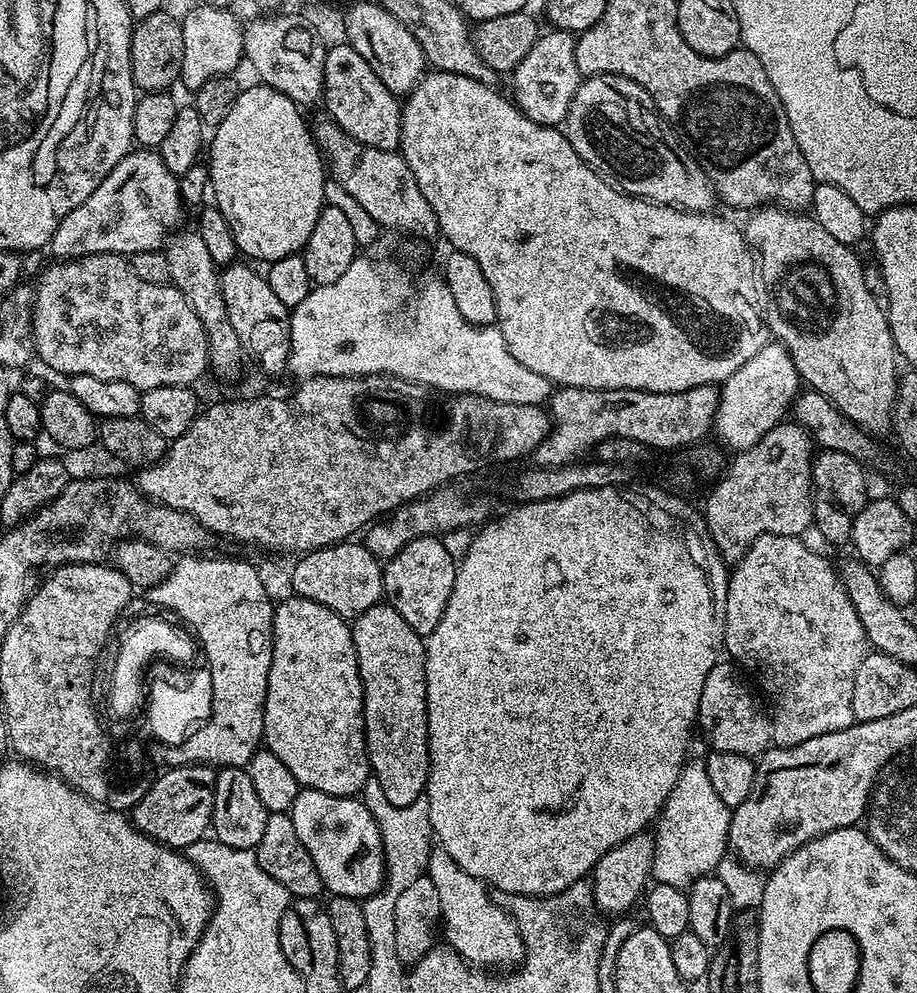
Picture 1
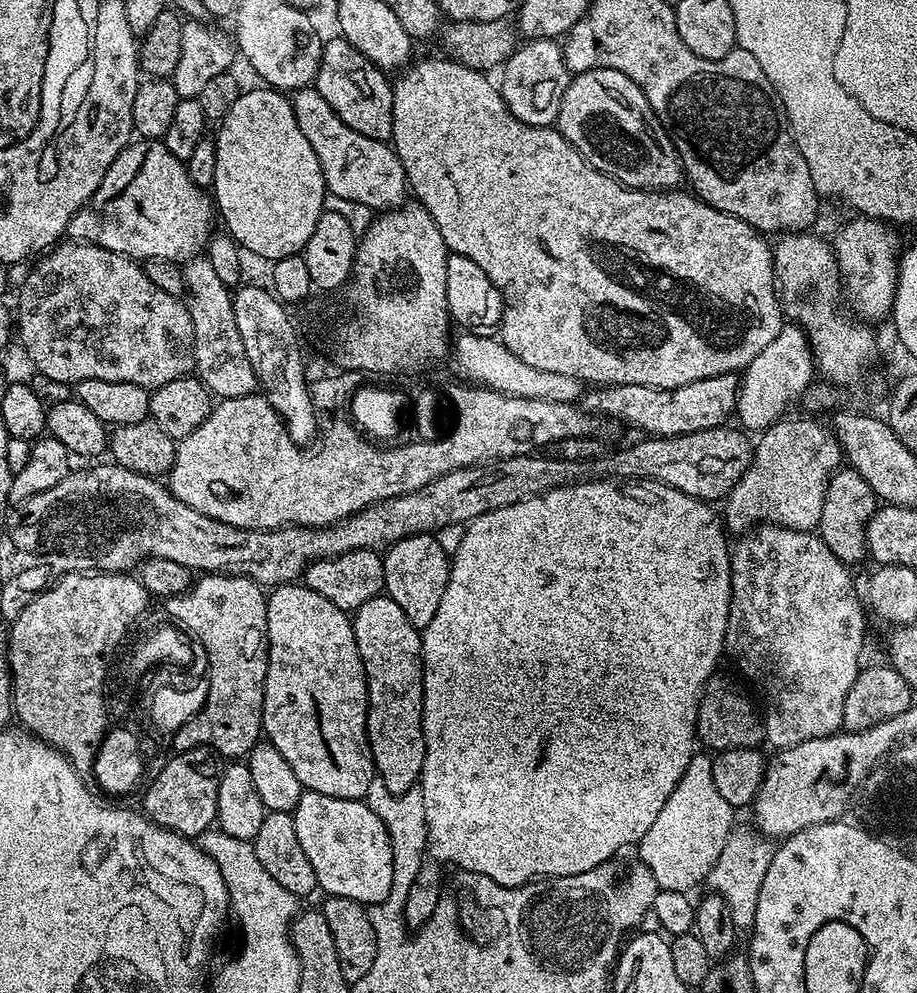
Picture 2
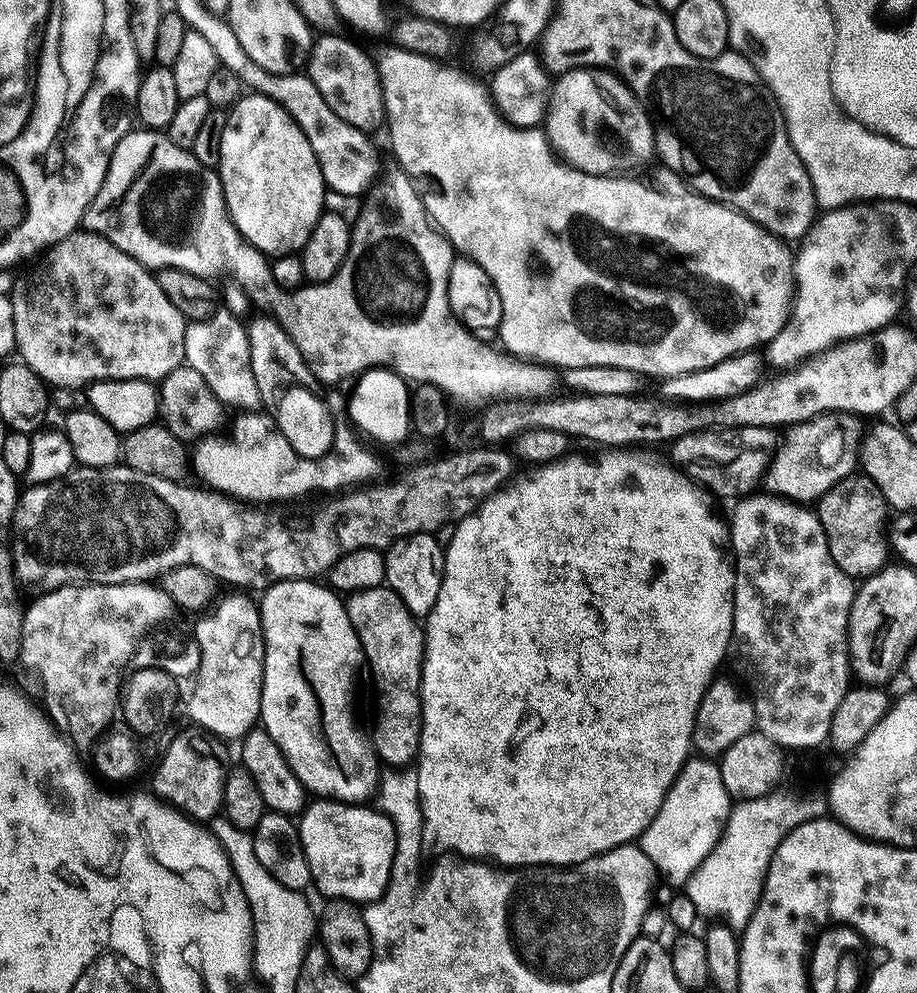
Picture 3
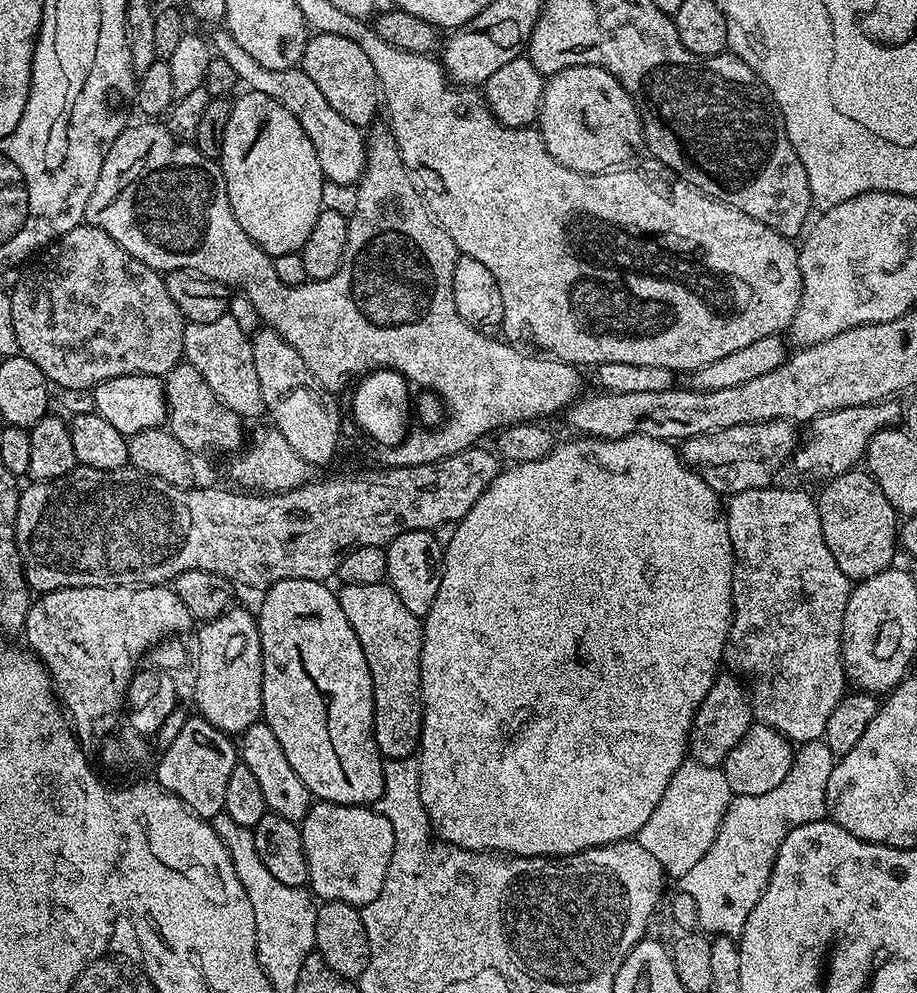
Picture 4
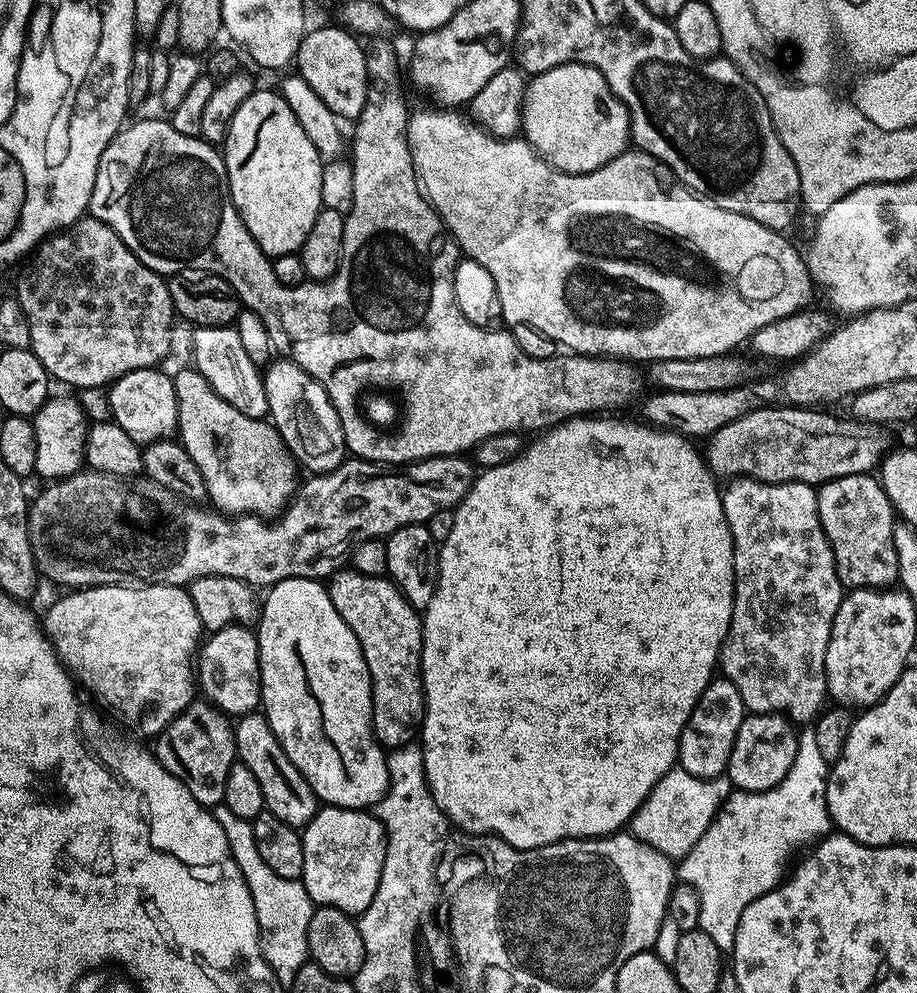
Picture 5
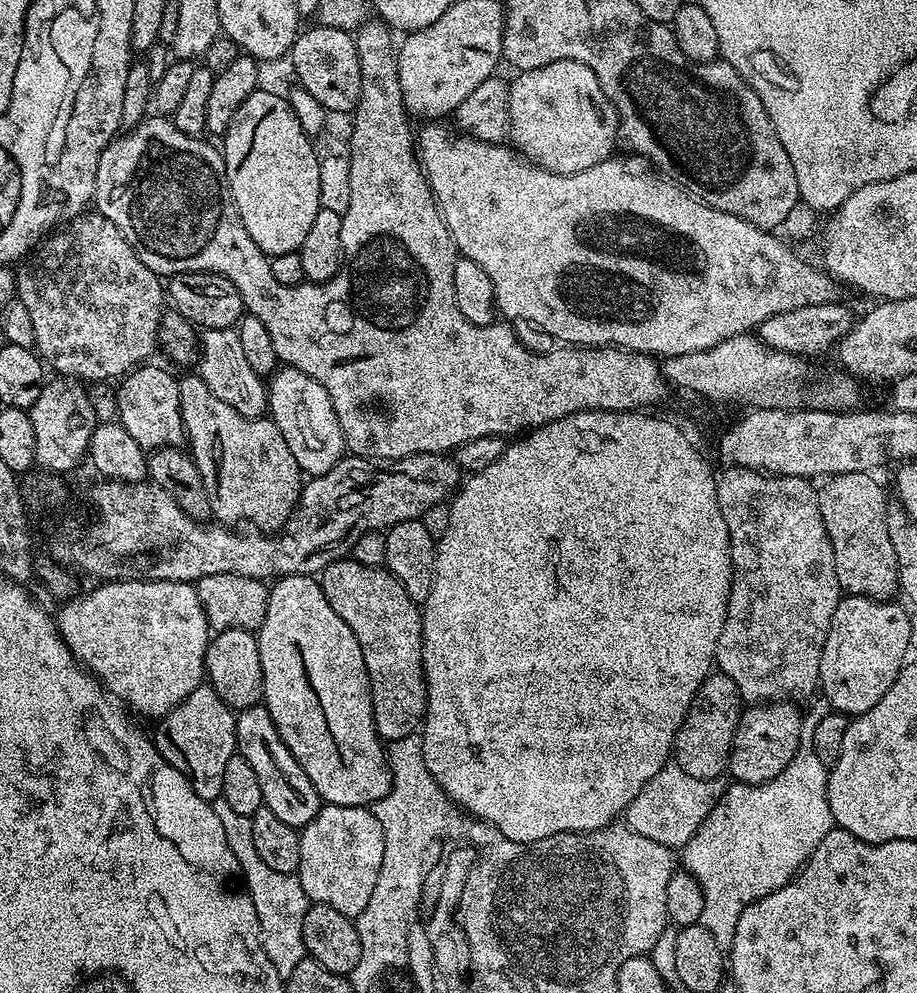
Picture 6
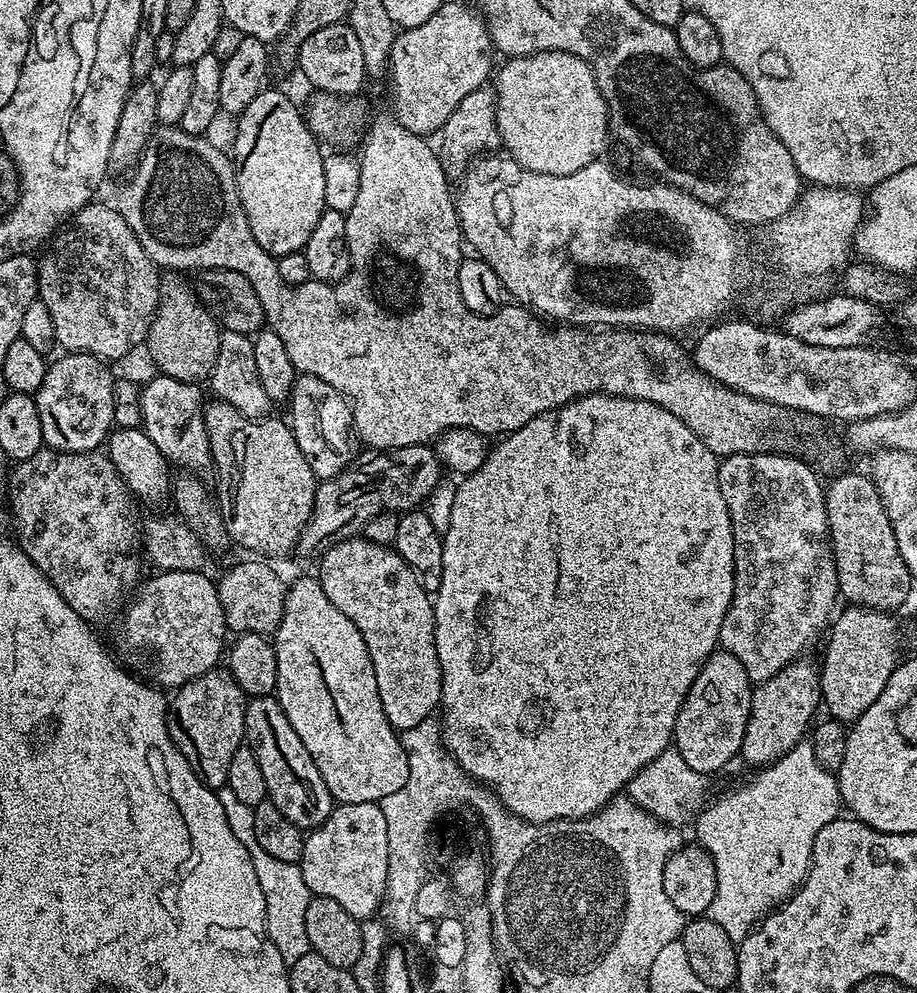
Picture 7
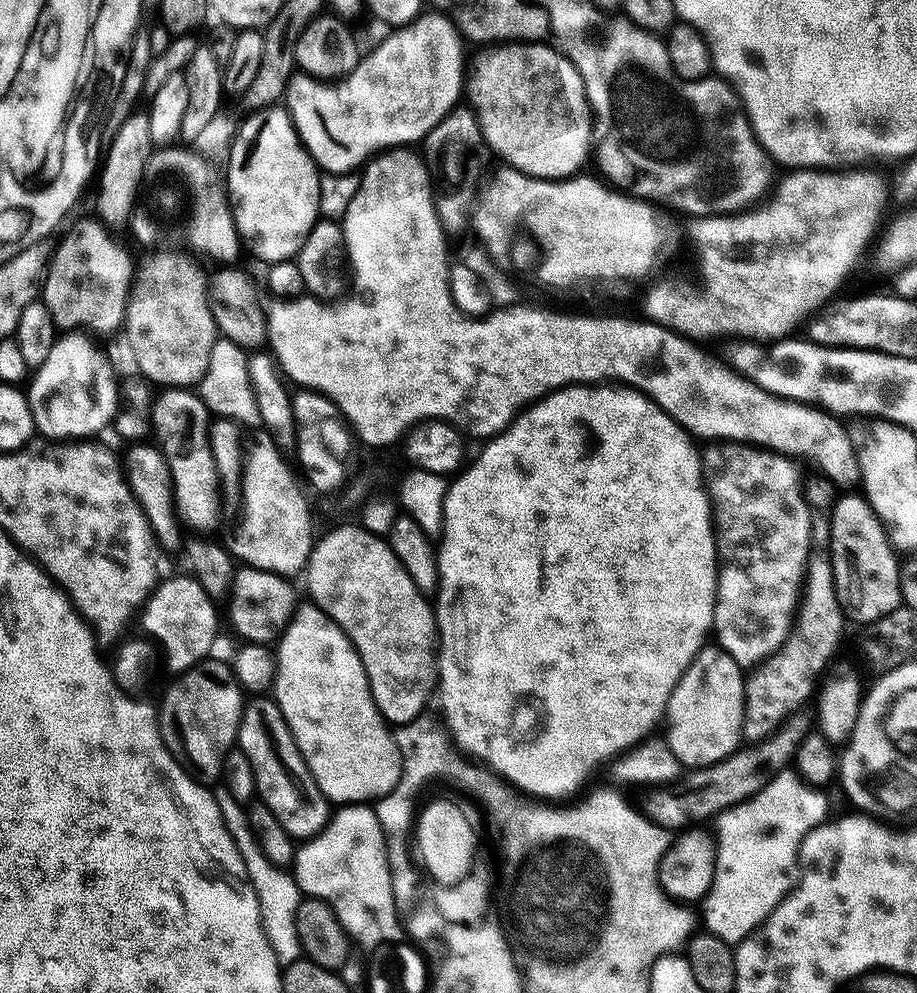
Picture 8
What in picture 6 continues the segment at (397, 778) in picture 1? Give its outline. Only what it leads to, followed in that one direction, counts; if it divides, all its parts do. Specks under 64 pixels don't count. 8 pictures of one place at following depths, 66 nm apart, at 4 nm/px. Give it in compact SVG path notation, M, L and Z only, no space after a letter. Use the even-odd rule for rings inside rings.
M351 558L336 560L326 566L319 573L318 583L334 614L338 614L338 618L350 626L354 638L358 638L370 678L372 713L381 741L389 742L413 735L421 727L428 711L428 683L424 677L424 617L417 601L406 594L400 579L393 576L387 567L367 568Z

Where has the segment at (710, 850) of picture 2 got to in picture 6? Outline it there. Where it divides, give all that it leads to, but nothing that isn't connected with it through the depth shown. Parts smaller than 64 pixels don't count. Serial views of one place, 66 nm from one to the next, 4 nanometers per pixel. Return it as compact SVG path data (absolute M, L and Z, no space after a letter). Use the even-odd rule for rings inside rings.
M670 760L643 787L627 808L624 815L627 827L667 848L681 849L688 844L690 838L697 832L698 826L709 816L710 810L720 800L727 785L723 777L696 779L682 770L675 761Z

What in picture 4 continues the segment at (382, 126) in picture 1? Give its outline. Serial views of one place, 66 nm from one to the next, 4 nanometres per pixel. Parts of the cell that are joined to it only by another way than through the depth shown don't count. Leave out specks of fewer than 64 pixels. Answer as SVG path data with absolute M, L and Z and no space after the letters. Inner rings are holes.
M325 31L309 35L299 67L306 78L313 80L314 86L318 86L318 91L326 97L326 102L330 102L330 106L334 106L334 110L338 110L338 114L346 118L346 122L361 130L373 123L371 120L376 116L376 107L381 107L382 96L378 91L372 60L366 58L366 50L362 50L358 42Z

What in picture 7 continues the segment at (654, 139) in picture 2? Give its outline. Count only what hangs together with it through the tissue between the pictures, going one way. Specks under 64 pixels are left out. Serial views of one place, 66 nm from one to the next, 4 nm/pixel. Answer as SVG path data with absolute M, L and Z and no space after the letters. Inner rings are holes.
M535 52L532 56L514 56L503 62L505 64L496 72L496 96L494 95L494 132L495 135L500 135L500 140L504 143L505 150L503 149L503 151L526 170L538 174L550 174L551 176L569 176L582 170L587 164L593 163L599 157L596 155L604 148L604 139L609 139L610 121L608 107L604 104L591 68L577 56L571 56L569 52Z

